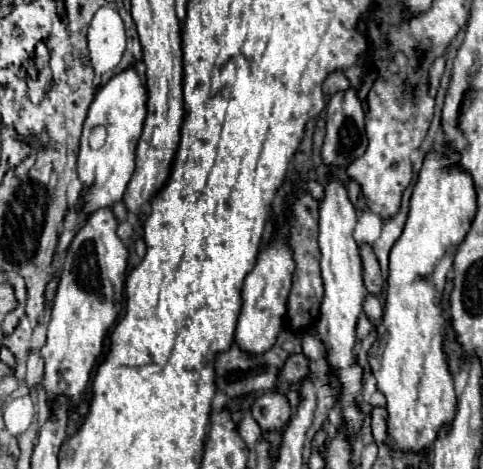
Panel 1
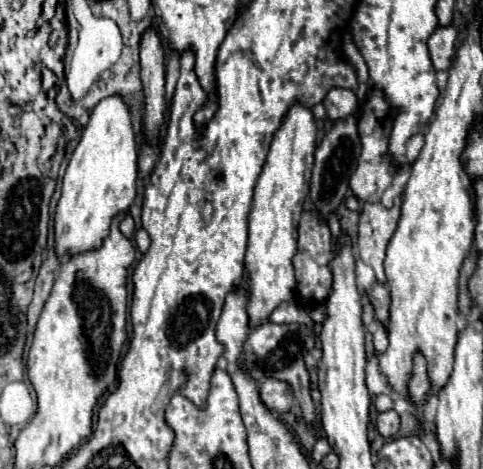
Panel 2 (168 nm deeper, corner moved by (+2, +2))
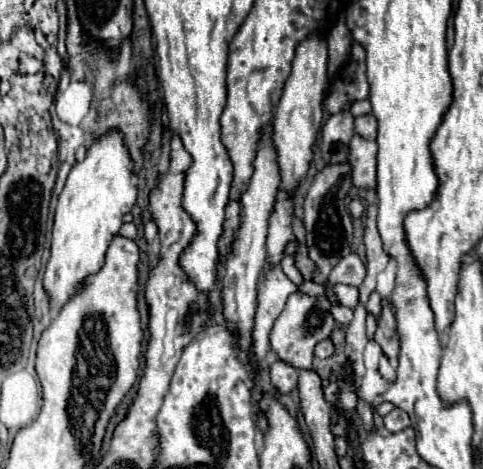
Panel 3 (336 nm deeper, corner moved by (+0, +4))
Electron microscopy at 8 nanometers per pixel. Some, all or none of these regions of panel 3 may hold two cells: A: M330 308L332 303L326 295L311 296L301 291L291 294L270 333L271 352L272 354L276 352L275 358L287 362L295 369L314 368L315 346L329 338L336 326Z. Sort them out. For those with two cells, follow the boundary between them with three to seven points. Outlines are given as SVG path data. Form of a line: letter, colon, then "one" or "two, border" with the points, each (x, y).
A: one

